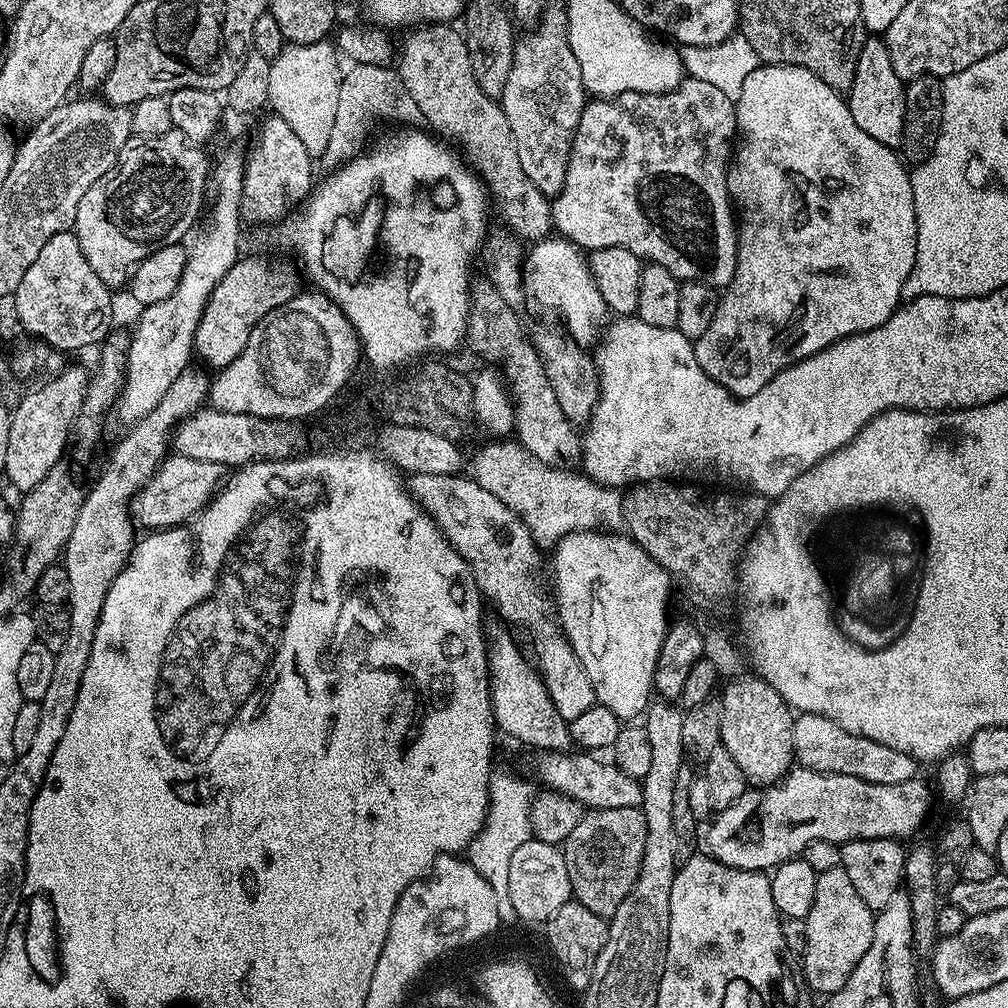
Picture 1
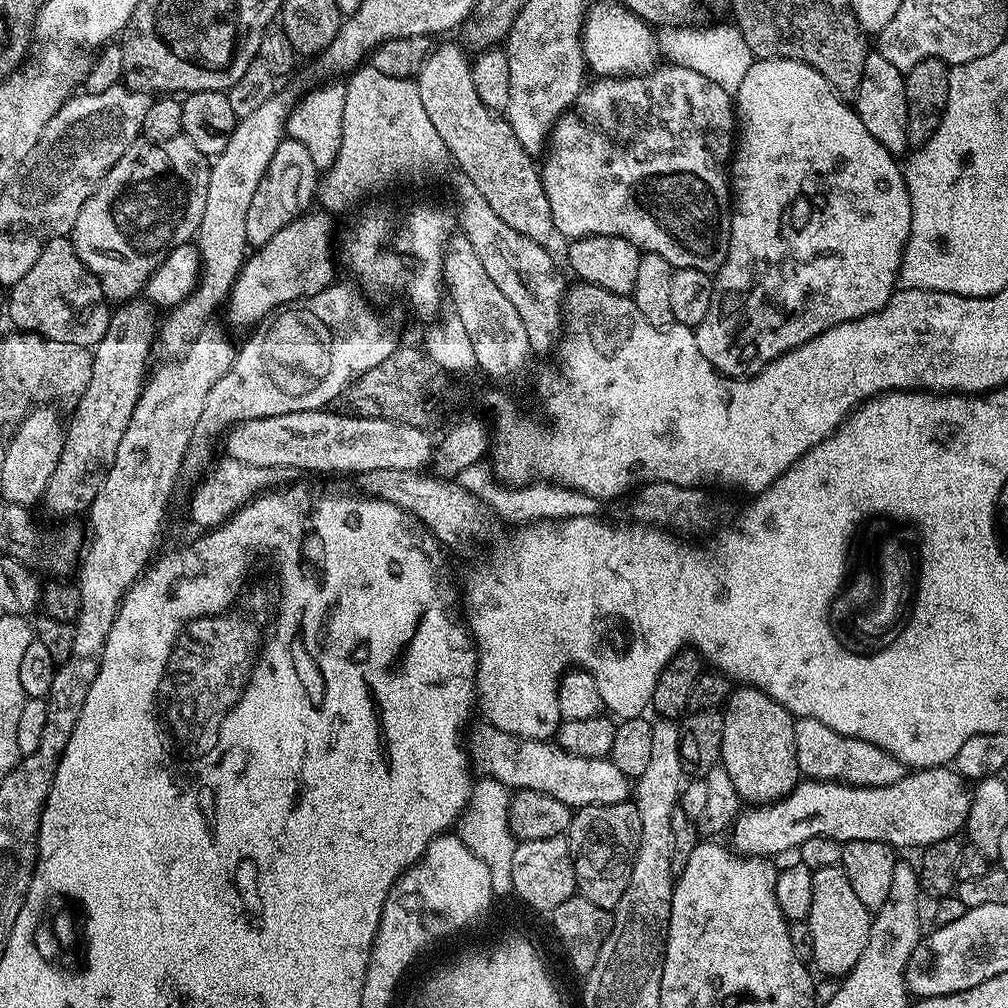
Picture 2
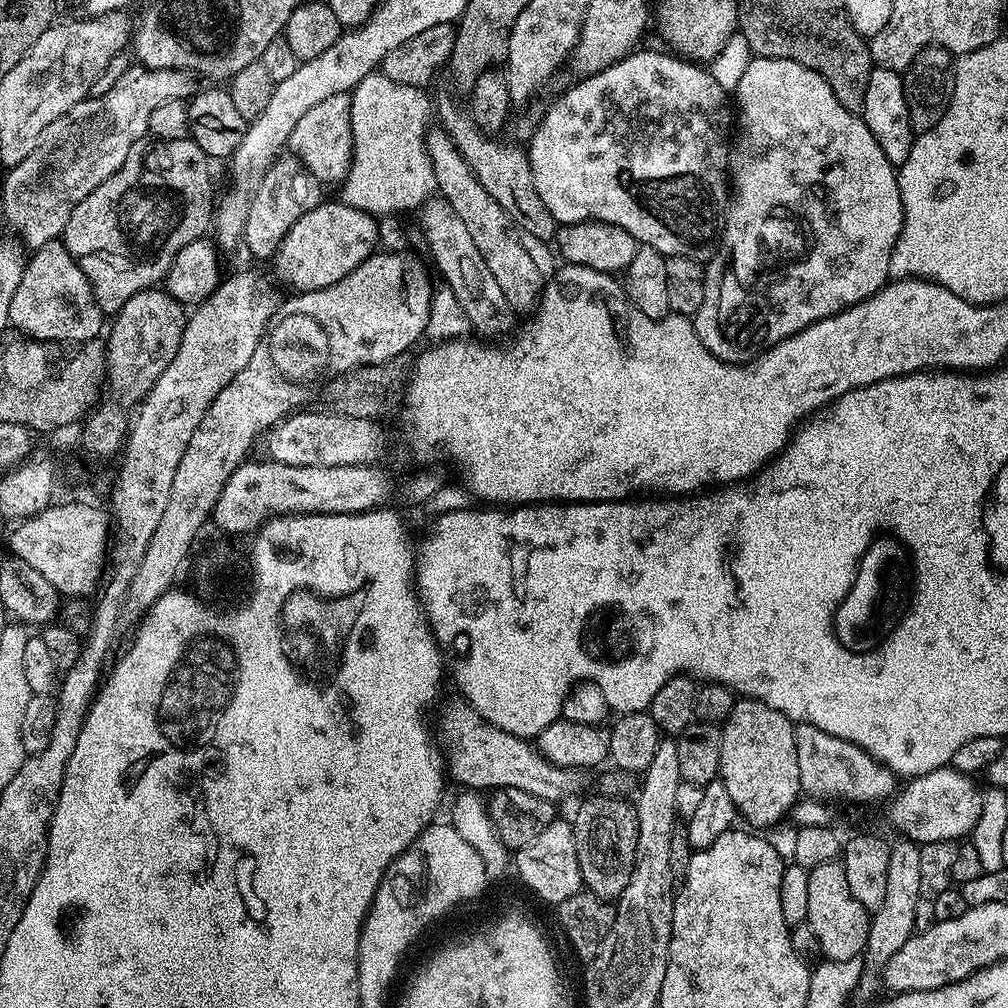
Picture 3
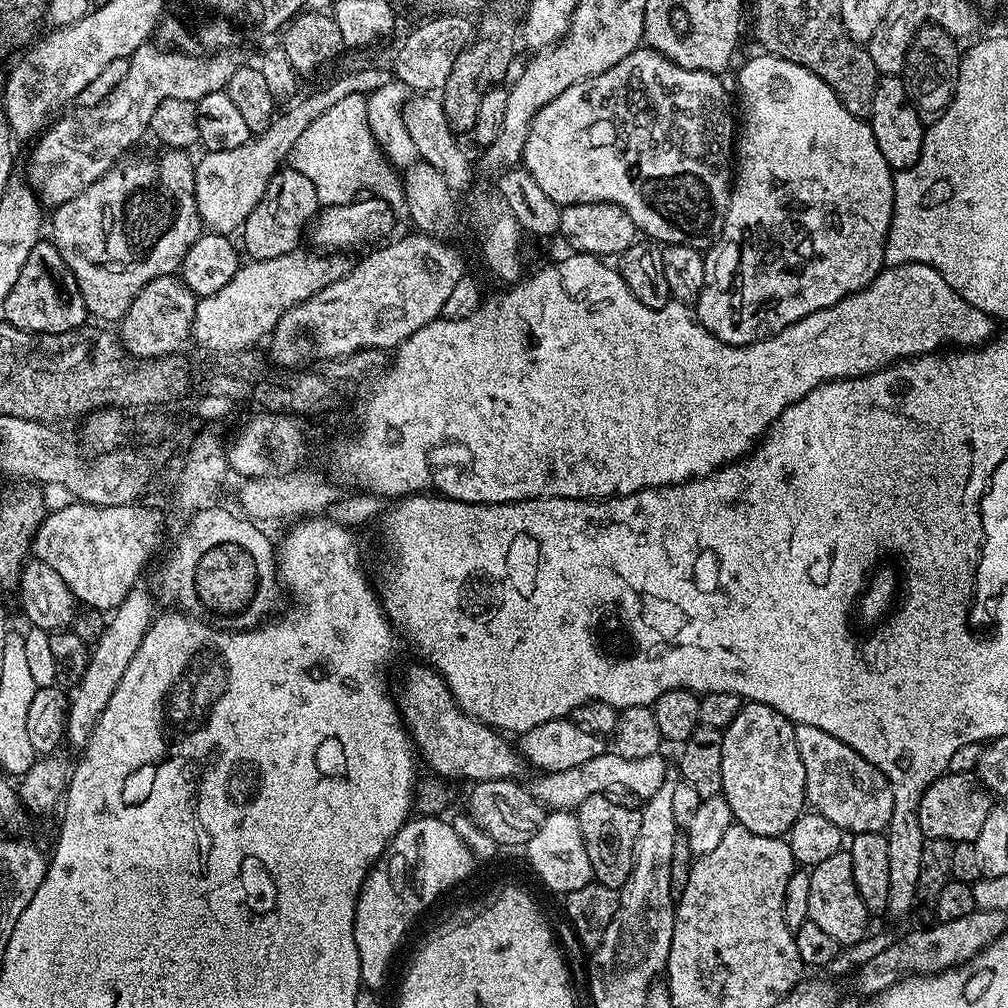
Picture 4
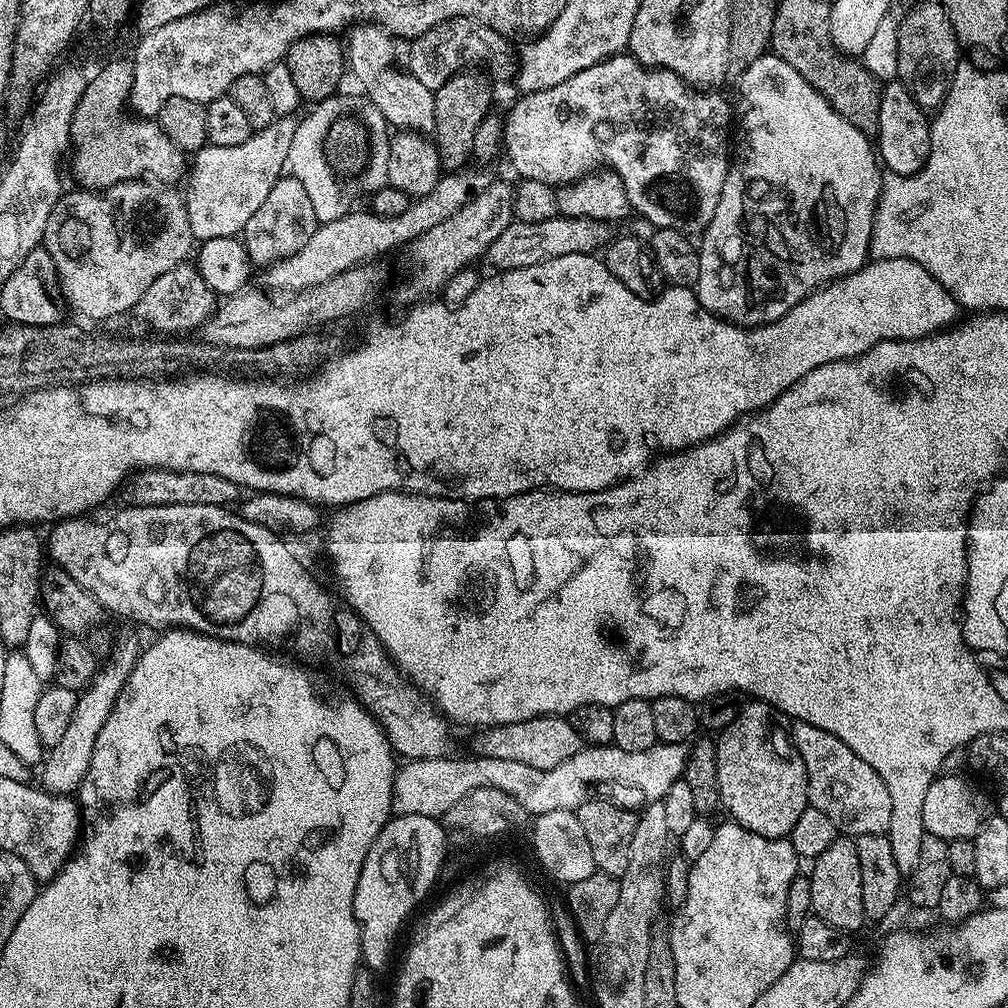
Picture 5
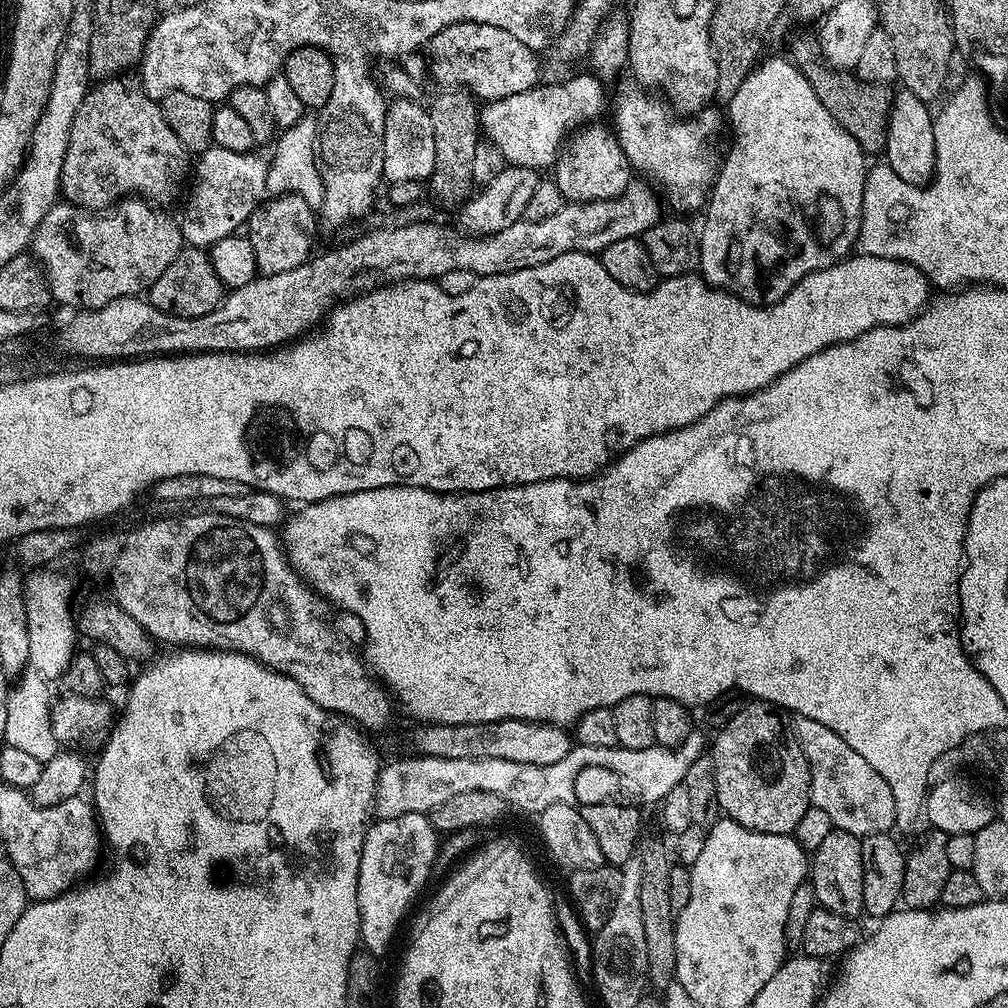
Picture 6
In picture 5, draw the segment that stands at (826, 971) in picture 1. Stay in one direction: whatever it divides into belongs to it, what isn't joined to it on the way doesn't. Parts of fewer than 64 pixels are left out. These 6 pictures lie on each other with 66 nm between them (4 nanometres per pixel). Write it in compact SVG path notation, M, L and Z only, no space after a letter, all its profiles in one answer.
M838 838L830 842L828 849L811 861L810 868L810 902L815 916L830 922L830 926L856 934L866 924L866 917L862 906L862 870L858 867L855 839Z

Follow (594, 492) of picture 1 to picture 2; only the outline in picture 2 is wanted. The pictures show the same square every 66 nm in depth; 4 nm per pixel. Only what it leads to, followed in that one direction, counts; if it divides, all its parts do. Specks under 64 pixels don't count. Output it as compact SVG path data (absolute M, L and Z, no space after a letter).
M483 460L466 466L456 481L464 489L479 497L495 517L498 515L504 521L510 522L509 524L520 526L525 523L551 522L566 517L586 517L599 513L600 502L582 491L562 487L549 481L531 481L520 484L518 488L512 488L498 483L494 476L496 477L496 474L492 466Z

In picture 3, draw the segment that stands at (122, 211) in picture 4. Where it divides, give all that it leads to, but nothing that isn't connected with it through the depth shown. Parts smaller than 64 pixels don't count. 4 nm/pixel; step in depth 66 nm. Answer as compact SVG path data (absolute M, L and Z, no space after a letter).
M145 138L134 142L134 146L130 146L130 154L126 154L126 162L122 162L122 166L113 176L106 178L106 182L102 182L102 186L98 186L98 190L86 194L86 198L82 198L82 202L78 202L74 206L74 210L70 214L70 222L66 222L64 227L62 243L66 246L66 250L70 250L70 254L78 262L82 274L86 274L101 312L115 314L119 312L122 306L126 306L126 302L130 302L130 298L134 298L134 294L138 294L143 288L159 285L164 277L167 276L178 250L182 250L182 246L190 246L190 242L201 239L209 231L210 204L208 208L208 194L212 190L212 184L208 181L208 164L210 164L210 157L190 138L183 140Z

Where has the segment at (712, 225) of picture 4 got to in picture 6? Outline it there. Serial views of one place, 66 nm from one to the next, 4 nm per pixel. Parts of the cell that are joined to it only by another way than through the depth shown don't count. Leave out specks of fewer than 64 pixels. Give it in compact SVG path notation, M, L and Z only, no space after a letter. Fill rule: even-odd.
M587 75L572 76L557 84L541 83L522 94L510 94L501 100L487 101L480 110L483 135L494 142L498 150L502 150L509 165L537 170L551 169L559 160L570 133L587 125L595 117L592 115L604 96L604 88L600 85L603 83L595 75ZM635 82L624 84L617 90L616 109L612 112L613 122L611 121L616 138L629 164L637 173L645 172L649 176L647 179L658 189L663 203L673 208L671 210L673 213L688 214L684 212L696 211L699 213L707 205L712 185L716 183L716 174L720 171L722 163L721 157L719 155L716 157L716 139L720 136L720 116L722 120L721 109L719 112L716 106L709 106L685 118L674 111L667 99L657 96Z

